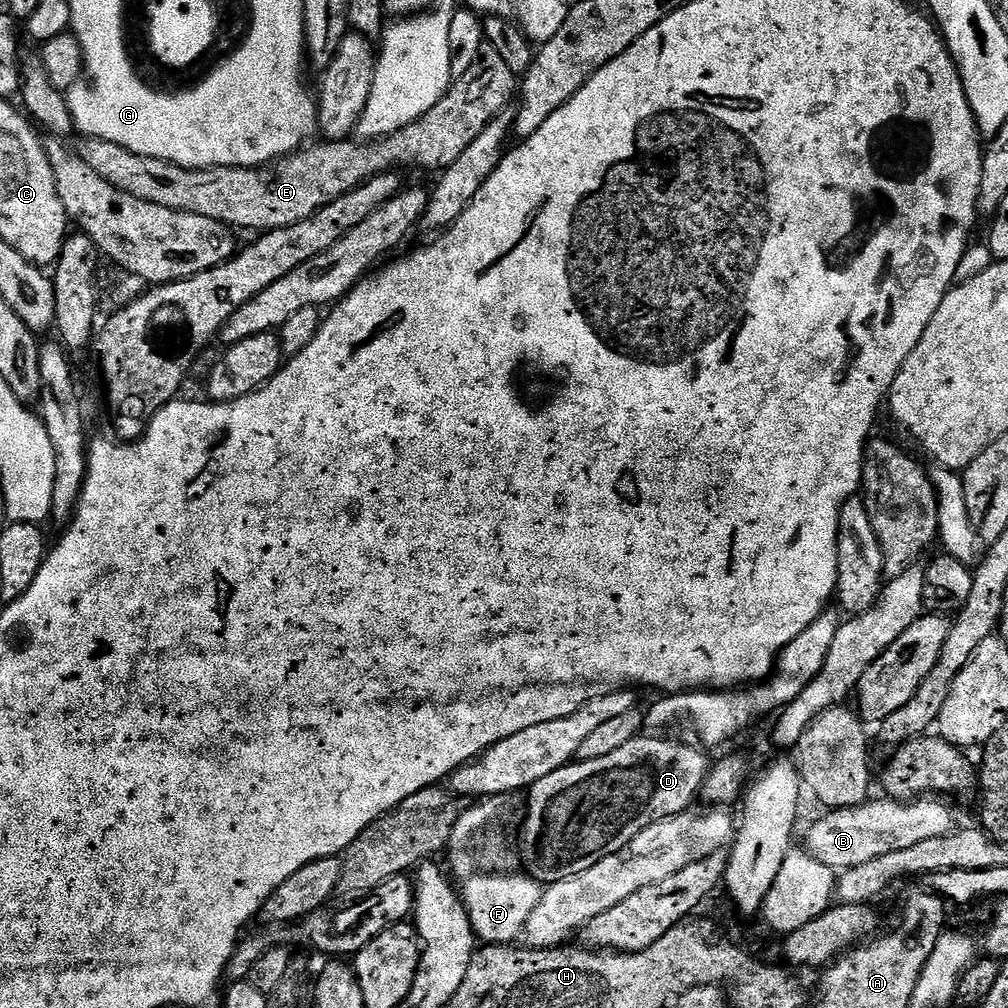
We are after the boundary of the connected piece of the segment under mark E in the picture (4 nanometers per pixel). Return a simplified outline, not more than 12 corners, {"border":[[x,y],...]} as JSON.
{"border":[[485,43],[423,120],[262,168],[183,168],[88,136],[118,190],[233,230],[294,226],[383,172],[458,162],[513,103]]}

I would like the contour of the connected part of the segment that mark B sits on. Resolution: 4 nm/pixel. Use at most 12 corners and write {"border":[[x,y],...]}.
{"border":[[943,799],[825,811],[808,855],[843,870],[957,827]]}

